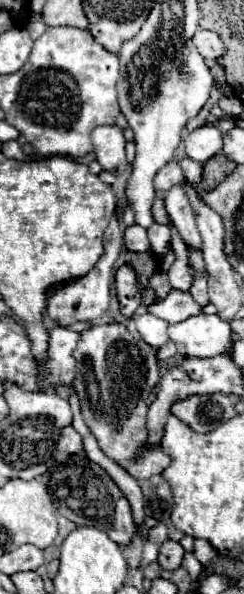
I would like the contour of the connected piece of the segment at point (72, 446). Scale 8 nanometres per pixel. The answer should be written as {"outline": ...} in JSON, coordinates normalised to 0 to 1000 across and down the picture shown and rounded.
{"outline":[[[262,719],[262,726],[246,726],[238,756],[262,763],[328,763],[336,759],[336,739],[303,719]]]}

